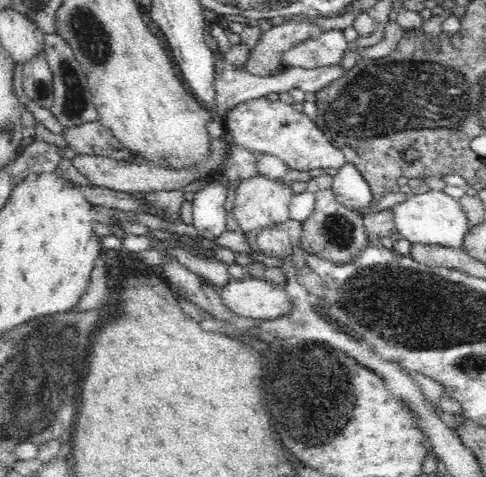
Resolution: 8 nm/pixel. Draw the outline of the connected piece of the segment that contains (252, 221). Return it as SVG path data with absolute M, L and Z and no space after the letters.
M257 174L250 179L242 180L235 191L236 201L233 213L237 219L238 229L242 233L270 227L290 218L289 206L291 198L295 195L292 193L291 183L284 180L270 180L264 175Z

